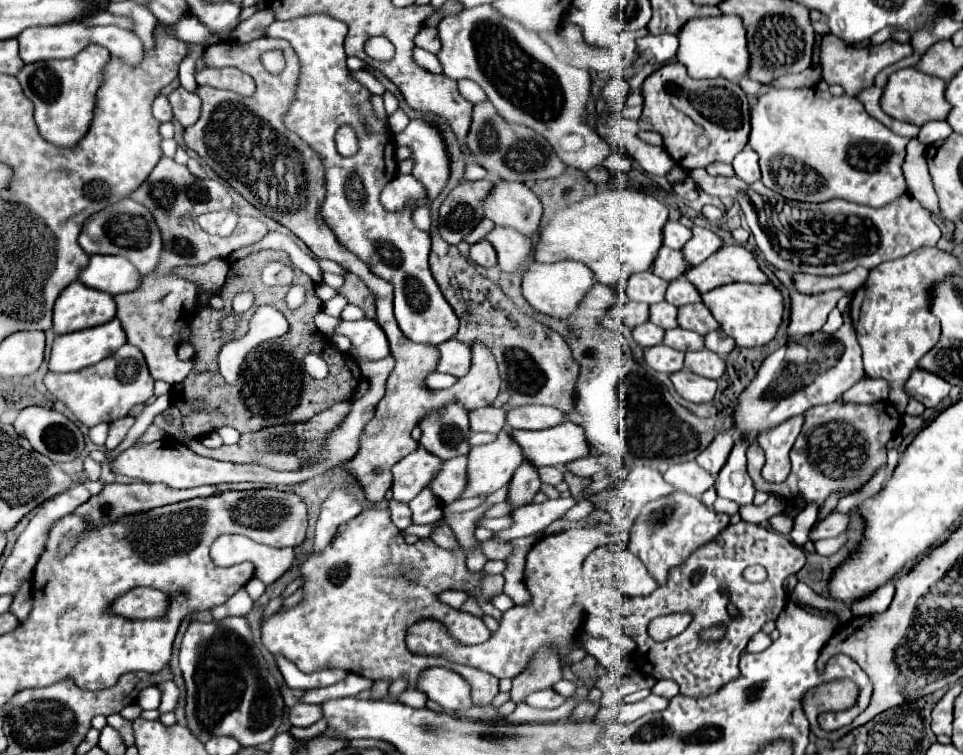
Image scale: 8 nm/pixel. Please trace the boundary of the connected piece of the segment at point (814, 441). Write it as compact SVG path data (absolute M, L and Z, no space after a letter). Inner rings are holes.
M888 400L866 406L832 402L826 406L814 406L804 416L804 428L790 450L792 470L782 484L772 484L762 478L760 446L748 446L748 474L754 480L756 490L778 494L788 500L800 496L806 504L824 504L832 492L846 496L860 490L878 468L886 466L886 444L894 438L902 420L898 410Z

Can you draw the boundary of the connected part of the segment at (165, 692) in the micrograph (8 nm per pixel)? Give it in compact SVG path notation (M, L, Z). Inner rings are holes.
M162 682L158 684L158 688L162 690L162 704L160 704L160 712L174 712L174 708L178 706L178 698L180 698L180 690L174 682Z

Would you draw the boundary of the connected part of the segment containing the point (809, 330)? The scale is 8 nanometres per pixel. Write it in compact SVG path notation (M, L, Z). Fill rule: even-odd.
M836 288L820 294L800 294L792 292L792 314L790 314L790 326L788 326L788 338L798 340L806 334L814 334L820 330L820 326L826 322L828 314L836 308L840 298L852 298L852 292Z

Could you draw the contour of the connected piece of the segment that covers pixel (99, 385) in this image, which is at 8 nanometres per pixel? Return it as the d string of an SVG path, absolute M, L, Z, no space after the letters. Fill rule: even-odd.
M132 344L122 346L116 354L80 372L68 372L68 374L48 372L44 378L44 384L48 392L52 392L60 402L64 402L70 408L70 412L86 426L96 426L100 422L110 424L118 418L124 418L122 416L124 410L128 416L132 406L144 404L154 394L154 380L148 372L144 356ZM114 360L118 362L118 366L114 364Z

